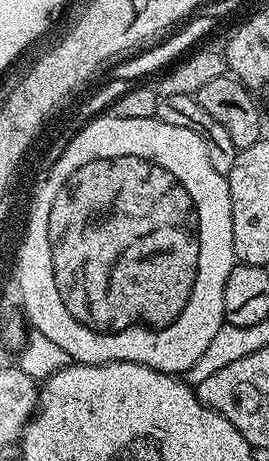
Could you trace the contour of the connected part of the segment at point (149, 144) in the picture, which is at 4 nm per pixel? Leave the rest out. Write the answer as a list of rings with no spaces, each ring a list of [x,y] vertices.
[[[97,115],[77,130],[46,178],[48,185],[40,189],[40,201],[36,201],[36,213],[32,213],[31,232],[28,233],[27,245],[23,247],[23,256],[20,256],[22,303],[27,324],[35,332],[46,335],[50,343],[58,343],[69,359],[82,365],[129,361],[173,375],[184,375],[187,369],[188,372],[195,370],[198,355],[210,347],[210,339],[214,339],[221,325],[225,324],[222,291],[236,261],[228,179],[214,171],[206,143],[202,143],[194,131],[174,127],[174,123],[162,123],[156,116],[118,119],[111,115]]]

